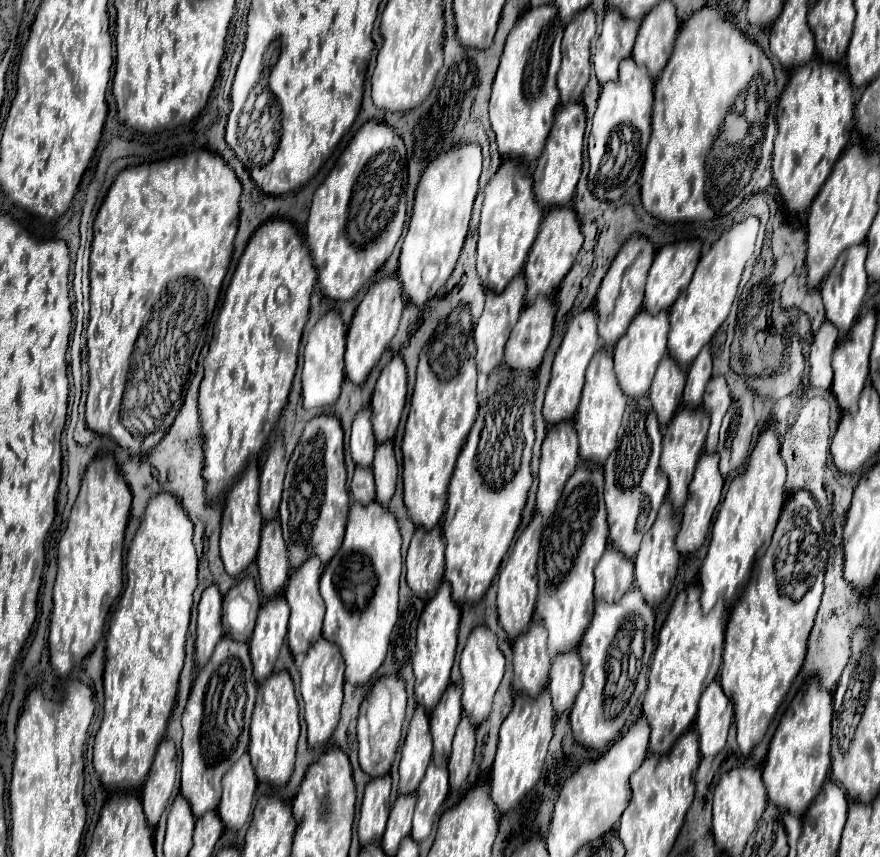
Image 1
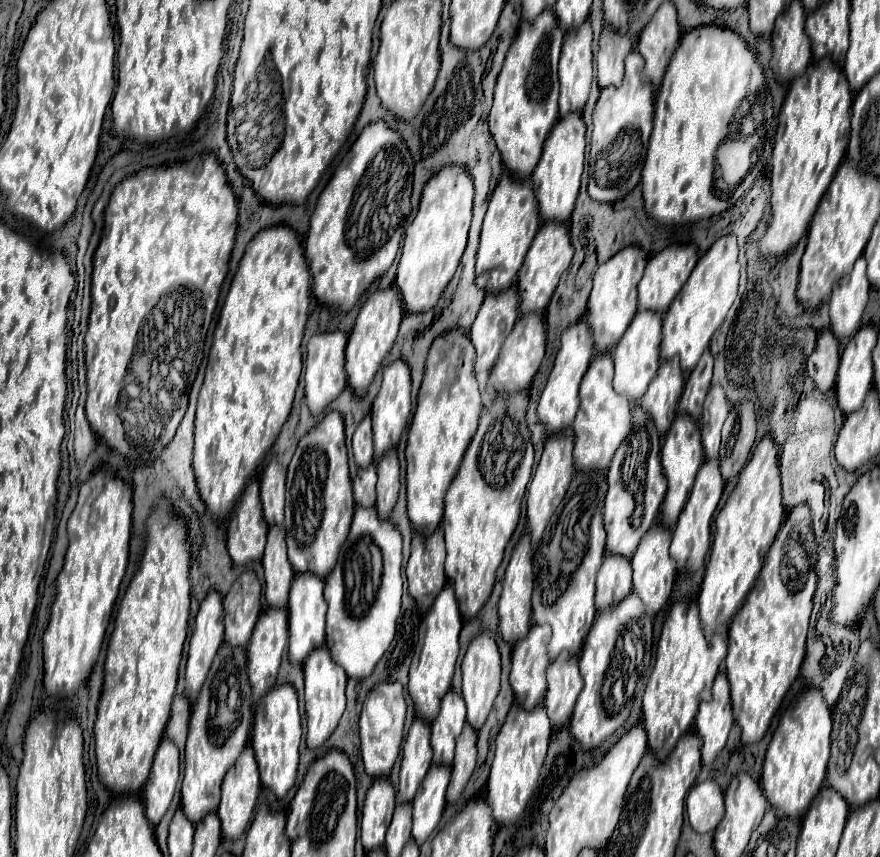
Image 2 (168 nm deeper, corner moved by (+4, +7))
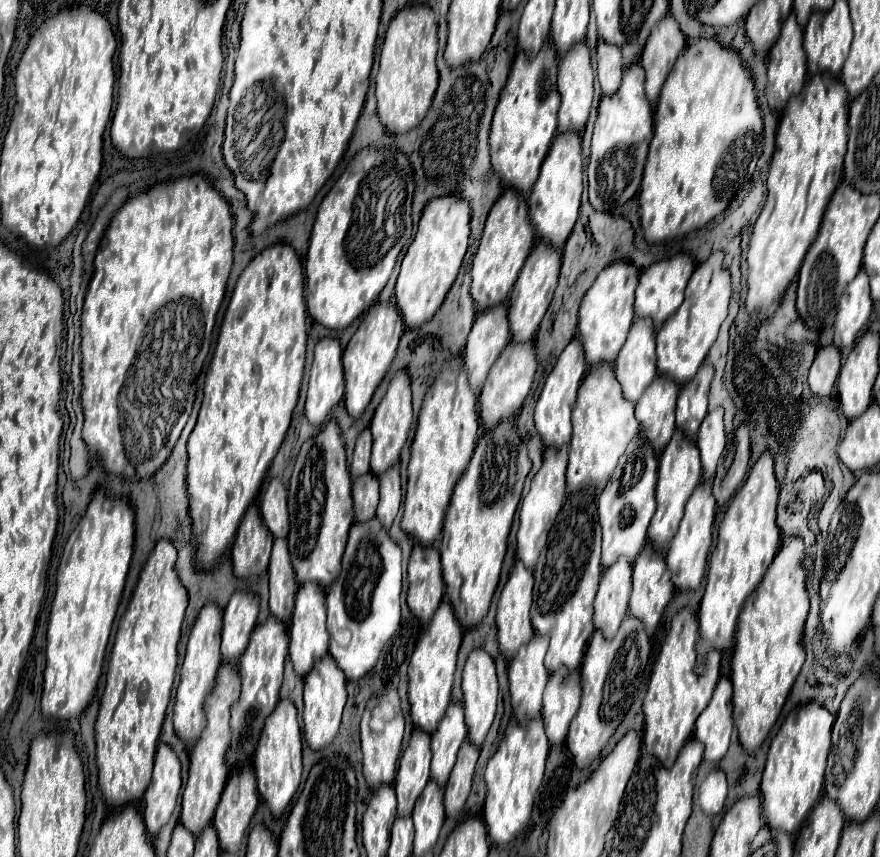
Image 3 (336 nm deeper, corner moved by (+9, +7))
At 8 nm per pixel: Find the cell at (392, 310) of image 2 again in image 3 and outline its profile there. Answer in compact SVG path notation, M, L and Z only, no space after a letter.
M376 303L370 307L370 311L364 315L364 321L360 323L358 331L350 339L348 347L344 349L344 377L346 377L346 395L344 395L344 405L348 409L348 415L352 419L358 419L364 409L368 407L376 387L384 379L386 371L390 369L396 349L400 343L400 337L404 333L404 321L400 311L392 303Z

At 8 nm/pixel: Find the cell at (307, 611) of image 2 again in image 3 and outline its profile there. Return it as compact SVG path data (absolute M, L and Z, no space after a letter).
M300 585L296 593L296 607L290 625L290 659L294 663L294 671L300 677L306 677L320 657L328 655L330 633L326 629L326 593L318 585Z

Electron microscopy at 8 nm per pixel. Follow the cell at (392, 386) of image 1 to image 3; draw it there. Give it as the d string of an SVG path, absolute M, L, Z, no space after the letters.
M398 371L392 381L390 387L382 399L382 403L378 405L372 423L370 423L370 431L374 437L374 445L372 445L372 473L380 475L384 471L388 471L392 465L396 465L400 461L400 451L404 447L404 443L408 441L408 433L410 433L410 425L412 425L412 393L410 393L410 377L406 375L406 371Z

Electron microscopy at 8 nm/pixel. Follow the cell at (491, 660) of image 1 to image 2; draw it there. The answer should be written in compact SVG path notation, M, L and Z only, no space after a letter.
M487 631L479 633L467 647L467 653L463 657L463 663L461 663L461 669L463 669L463 689L461 689L461 695L465 699L465 705L467 705L467 723L473 727L473 729L481 729L491 707L493 707L493 701L499 693L499 679L501 679L501 657L499 657L499 649L497 649L497 643L491 639L491 635Z

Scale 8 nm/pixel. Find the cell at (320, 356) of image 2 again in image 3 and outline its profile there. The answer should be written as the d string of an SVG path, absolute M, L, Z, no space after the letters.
M322 339L314 349L306 417L312 425L324 425L328 413L344 395L342 347L338 339Z

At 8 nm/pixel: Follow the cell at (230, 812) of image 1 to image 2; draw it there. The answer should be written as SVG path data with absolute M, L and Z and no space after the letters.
M247 745L235 765L225 773L221 785L221 803L217 815L221 819L221 833L227 839L237 839L253 813L259 793L259 771L253 757L253 749Z

